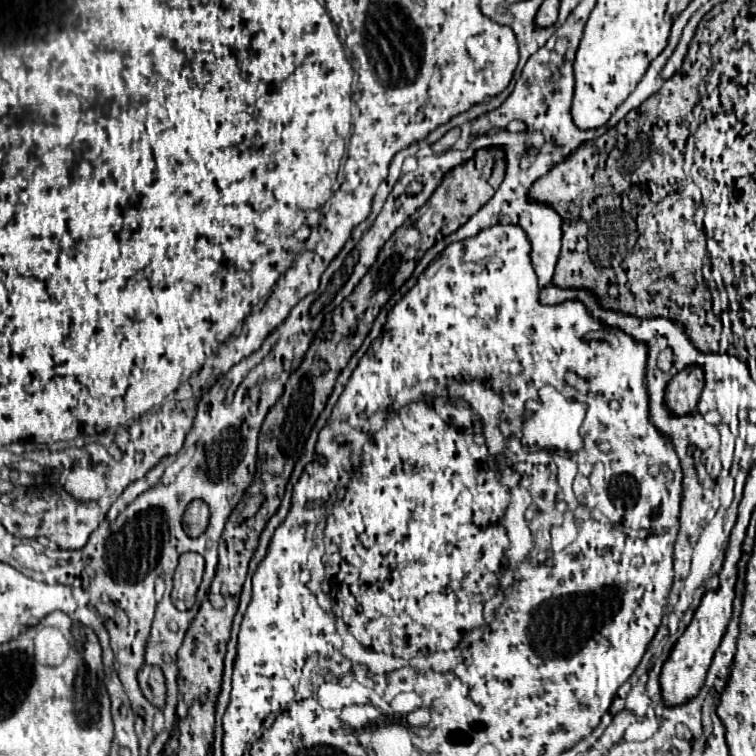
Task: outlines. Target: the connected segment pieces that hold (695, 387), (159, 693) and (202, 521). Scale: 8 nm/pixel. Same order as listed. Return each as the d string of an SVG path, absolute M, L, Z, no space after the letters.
M688 365L672 377L666 389L666 405L672 413L692 413L704 389L704 373L700 365Z
M142 665L142 669L138 671L138 683L140 683L144 697L154 707L162 709L164 699L166 699L166 683L164 683L164 677L162 677L162 669L158 669L154 665Z
M196 499L192 501L186 511L184 511L184 519L182 519L182 525L184 525L184 531L190 535L190 537L198 537L206 531L206 525L210 521L210 511L208 511L208 505L202 501L202 499Z

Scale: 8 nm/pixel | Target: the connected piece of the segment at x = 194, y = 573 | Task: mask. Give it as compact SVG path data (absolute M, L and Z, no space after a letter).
M182 553L176 573L174 573L174 589L172 589L172 603L176 609L186 611L194 605L198 585L204 573L204 557L198 553Z

